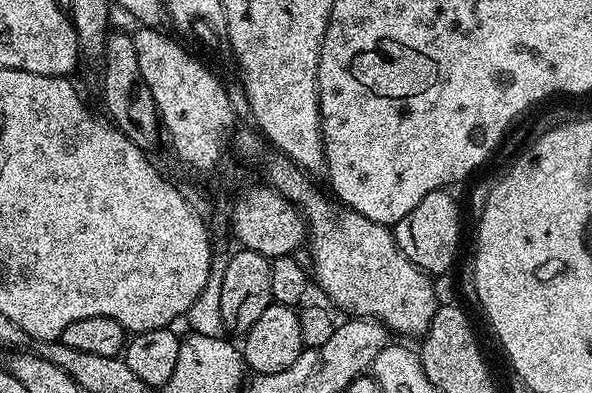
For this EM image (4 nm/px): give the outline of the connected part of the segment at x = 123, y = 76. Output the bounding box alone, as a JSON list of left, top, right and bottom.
[102,34,161,145]

